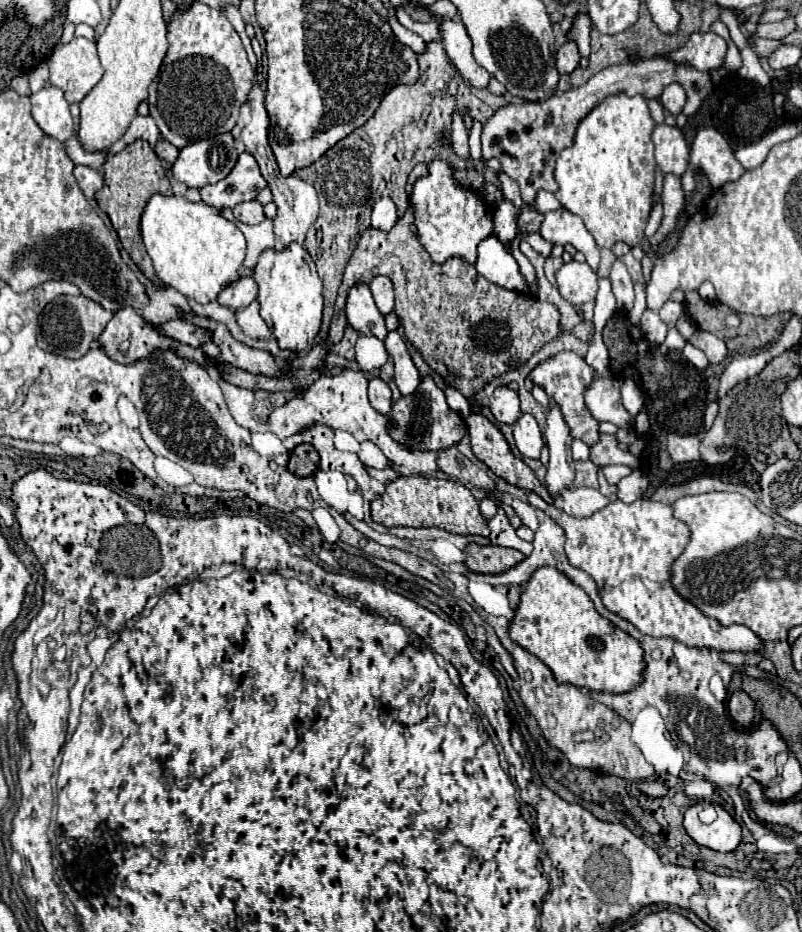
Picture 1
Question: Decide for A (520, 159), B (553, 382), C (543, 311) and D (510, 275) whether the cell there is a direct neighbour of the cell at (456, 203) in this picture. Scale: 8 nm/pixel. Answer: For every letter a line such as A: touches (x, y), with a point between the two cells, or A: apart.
A: apart
B: apart
C: touches (425, 247)
D: touches (477, 244)

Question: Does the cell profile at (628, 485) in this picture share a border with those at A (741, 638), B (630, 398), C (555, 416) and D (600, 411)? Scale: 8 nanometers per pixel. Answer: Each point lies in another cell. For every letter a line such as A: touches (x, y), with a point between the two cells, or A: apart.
A: touches (628, 503)
B: apart
C: apart
D: apart

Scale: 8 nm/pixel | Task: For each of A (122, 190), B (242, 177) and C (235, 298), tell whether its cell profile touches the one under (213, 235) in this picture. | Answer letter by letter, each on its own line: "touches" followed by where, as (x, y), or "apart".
A: touches (142, 237)
B: touches (209, 204)
C: touches (228, 285)

